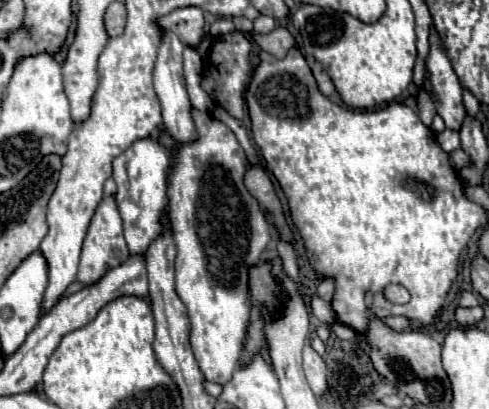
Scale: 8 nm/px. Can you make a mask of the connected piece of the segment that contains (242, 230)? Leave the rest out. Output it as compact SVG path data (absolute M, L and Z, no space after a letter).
M193 110L193 120L197 124L199 140L187 144L179 150L177 164L169 176L169 220L177 244L175 260L175 282L181 302L187 306L191 320L191 348L199 362L199 368L209 382L227 384L235 366L243 358L247 330L251 324L251 290L249 290L249 270L259 264L263 248L271 240L271 228L261 210L259 202L247 192L243 176L249 170L243 148L239 146L235 134L209 112Z

